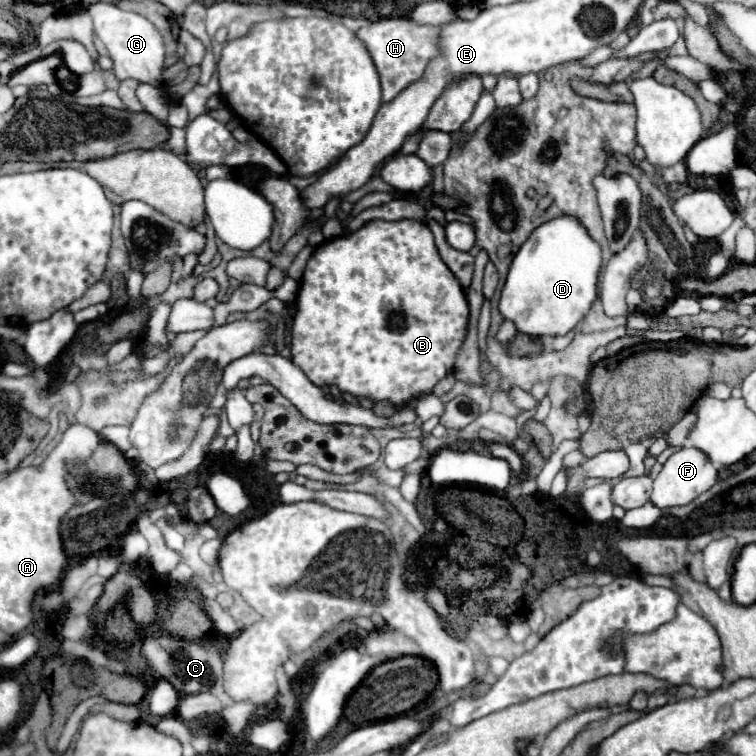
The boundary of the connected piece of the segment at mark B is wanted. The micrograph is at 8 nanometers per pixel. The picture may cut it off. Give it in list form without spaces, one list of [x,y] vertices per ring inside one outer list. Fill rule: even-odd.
[[[402,219],[396,223],[386,223],[386,221],[370,221],[362,229],[350,233],[350,235],[340,235],[334,239],[324,241],[314,255],[308,259],[304,277],[300,283],[298,299],[296,299],[296,317],[292,325],[292,357],[294,365],[298,365],[310,381],[316,385],[336,385],[340,391],[350,393],[354,397],[368,397],[374,401],[392,401],[396,407],[402,403],[408,403],[414,397],[428,395],[432,387],[454,367],[456,353],[466,337],[466,325],[468,325],[468,301],[464,295],[464,289],[460,281],[454,277],[454,273],[448,269],[448,265],[440,259],[440,253],[434,245],[434,235],[432,231],[418,221]]]

